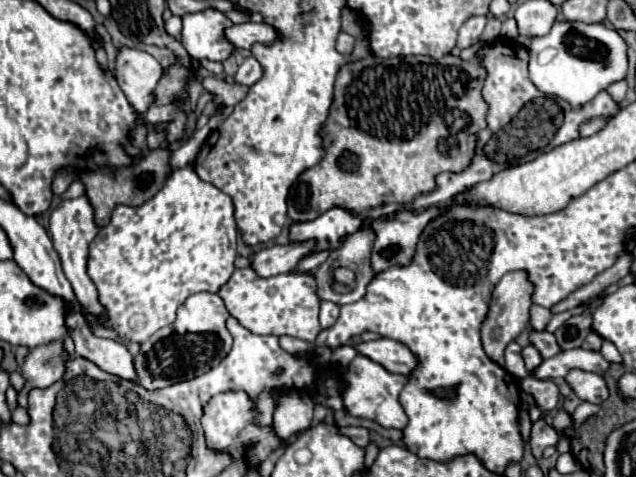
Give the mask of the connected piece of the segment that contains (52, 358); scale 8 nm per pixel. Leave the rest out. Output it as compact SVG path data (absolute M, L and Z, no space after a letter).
M61 342L33 348L23 364L23 376L27 380L27 386L19 392L19 406L27 408L27 394L31 388L47 388L55 380L59 380L59 376L63 376L63 364L67 358L69 356L63 352Z

